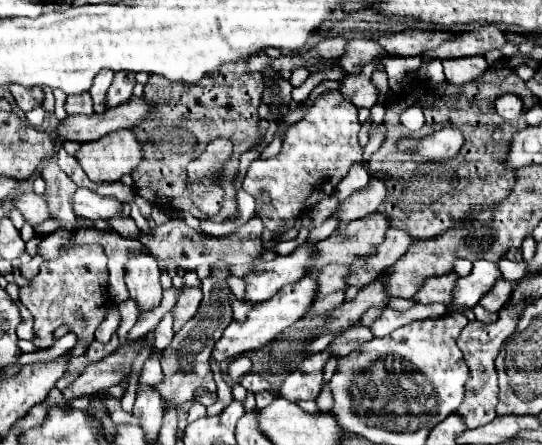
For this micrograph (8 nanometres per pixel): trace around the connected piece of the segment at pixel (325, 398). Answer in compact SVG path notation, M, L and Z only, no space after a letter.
M328 382L322 386L320 396L316 398L316 406L318 406L320 410L324 410L324 412L330 412L330 410L332 410L334 400L332 400L332 394L330 394L330 386L328 386Z

